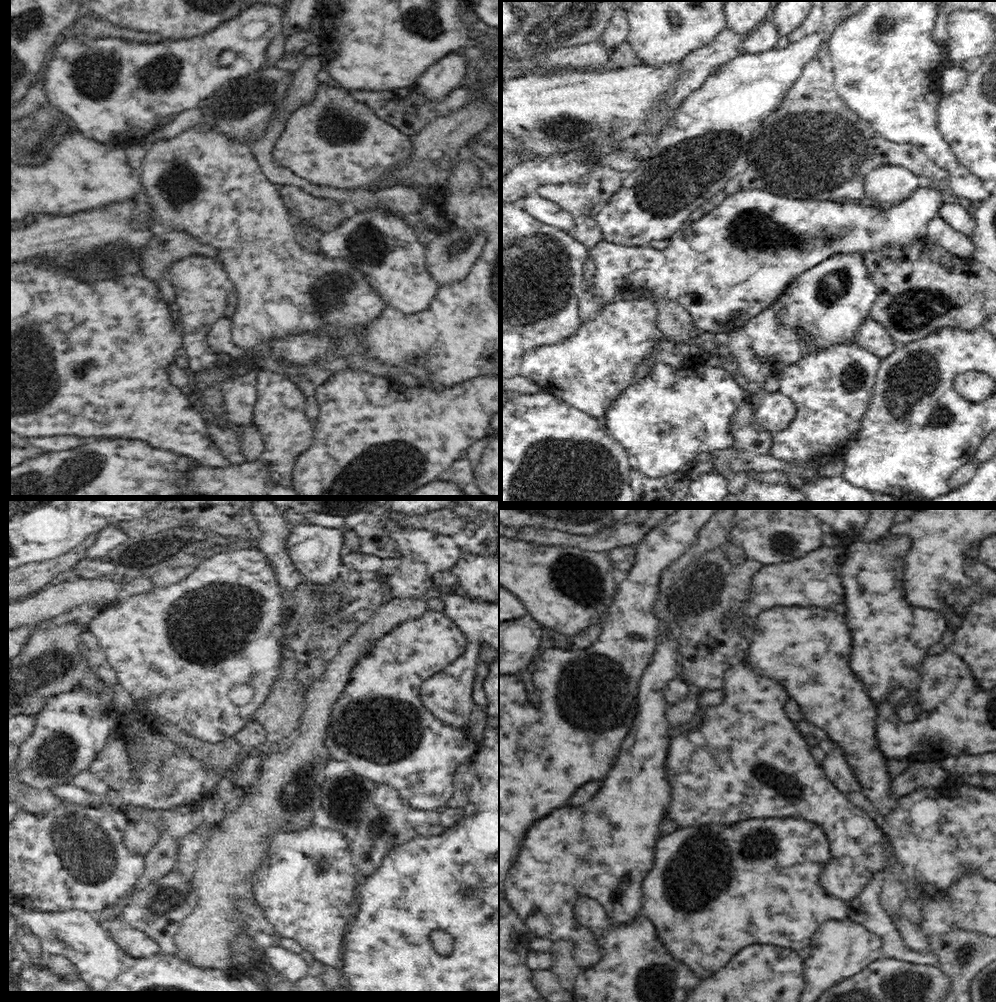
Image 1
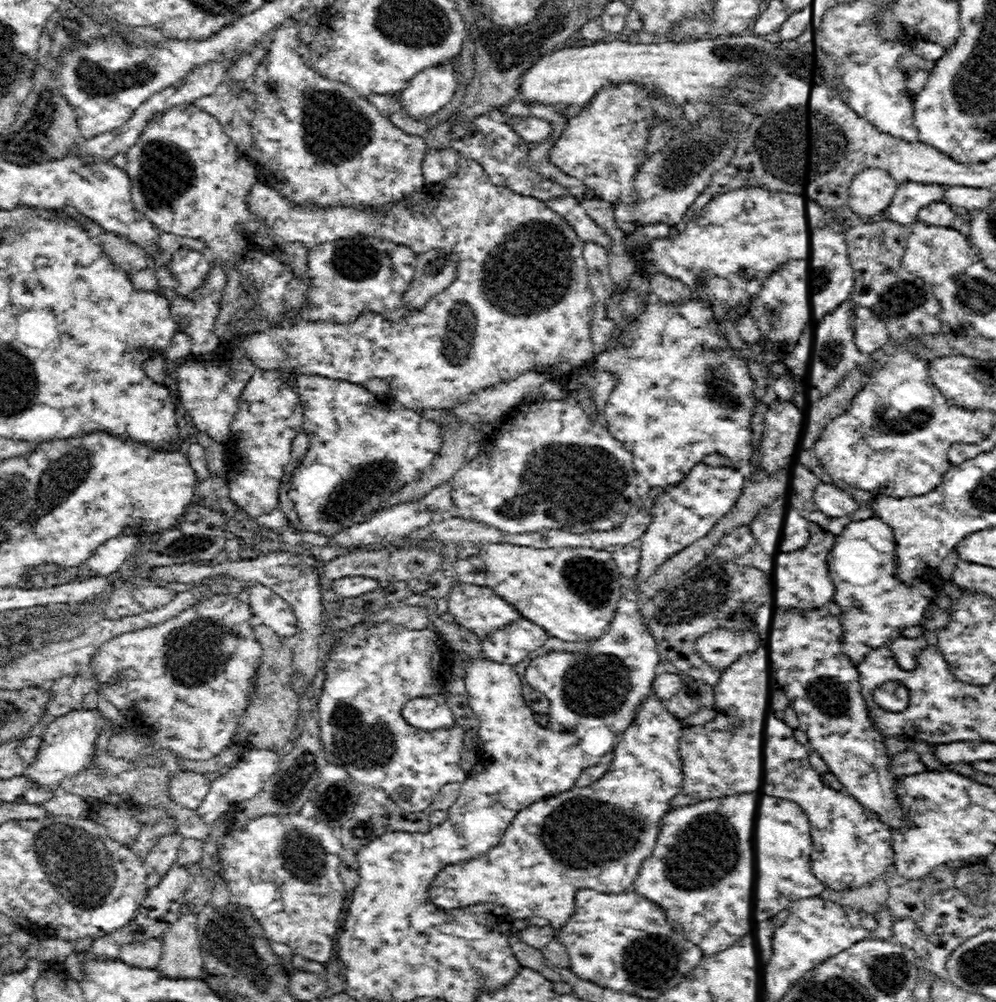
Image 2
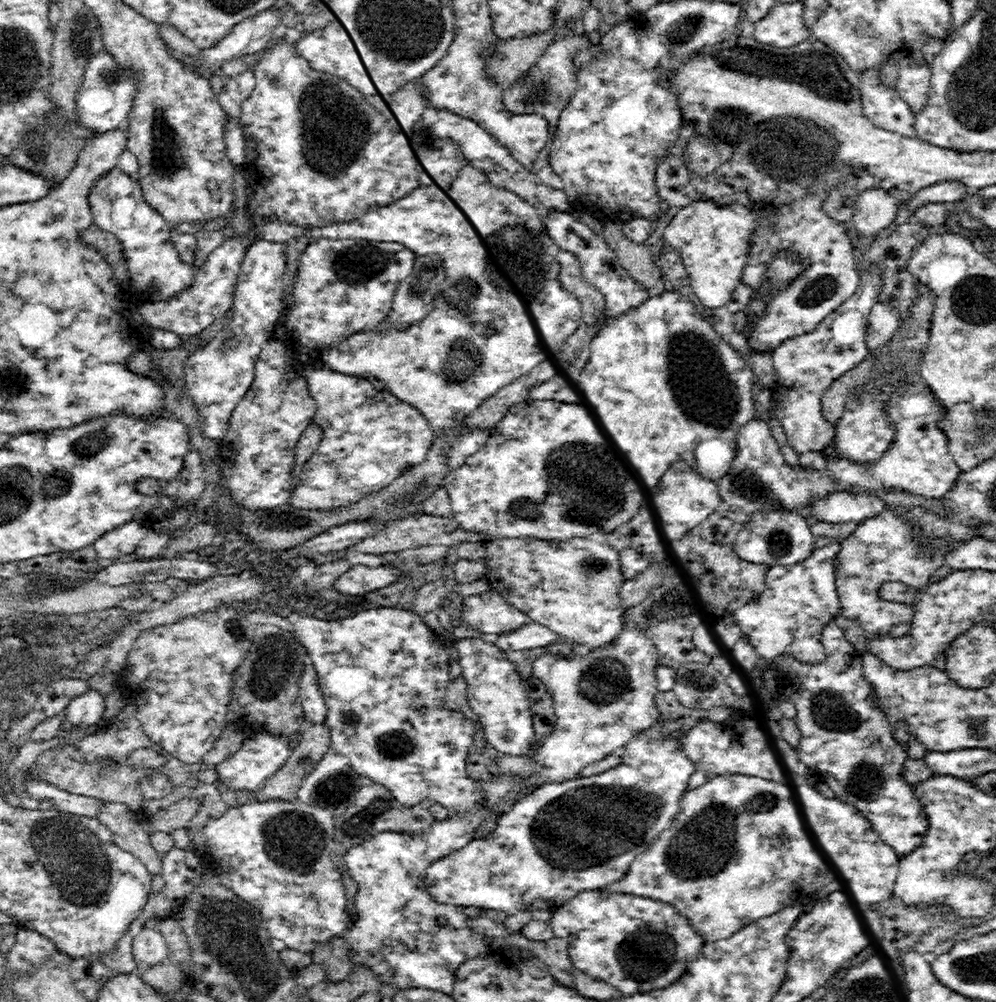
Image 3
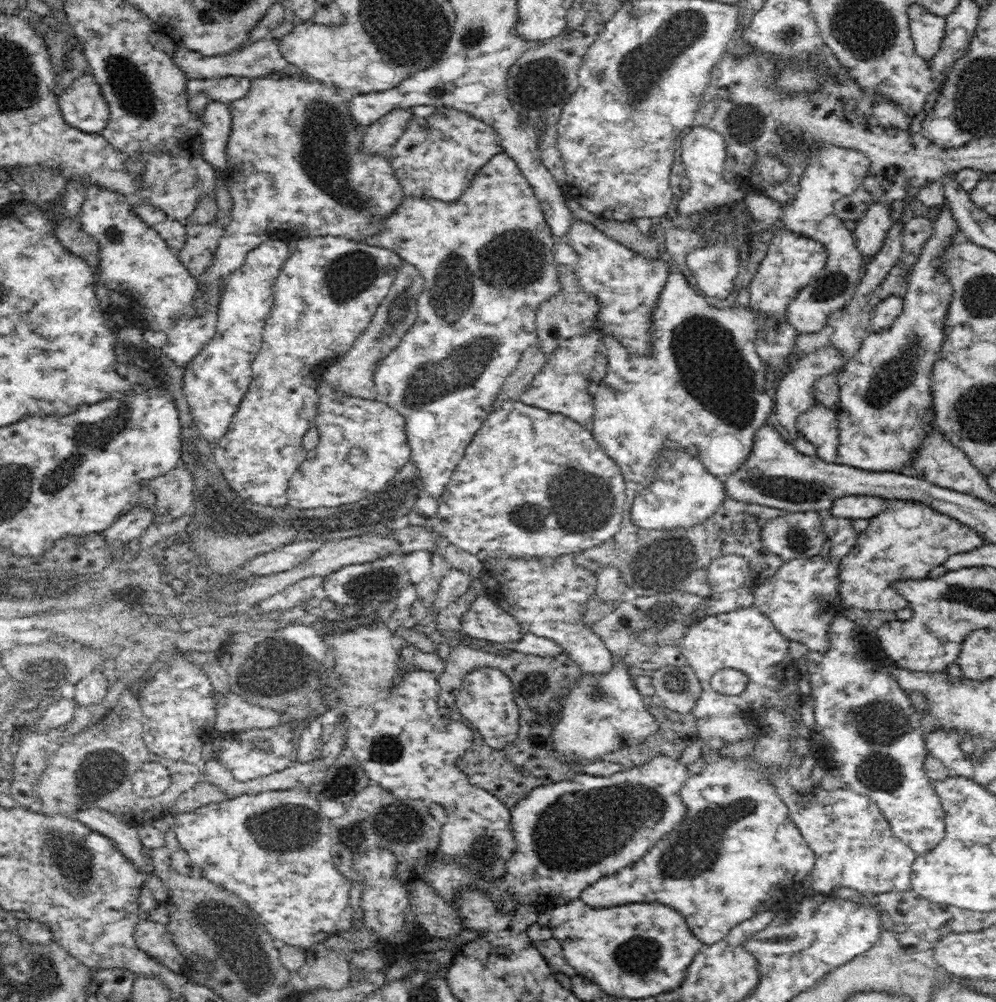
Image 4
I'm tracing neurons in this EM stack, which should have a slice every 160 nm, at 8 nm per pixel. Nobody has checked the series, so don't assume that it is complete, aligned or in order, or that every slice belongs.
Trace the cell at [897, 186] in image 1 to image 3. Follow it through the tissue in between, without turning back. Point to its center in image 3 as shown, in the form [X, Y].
[875, 210]

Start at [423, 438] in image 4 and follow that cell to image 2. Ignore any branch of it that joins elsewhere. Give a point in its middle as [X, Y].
[521, 299]

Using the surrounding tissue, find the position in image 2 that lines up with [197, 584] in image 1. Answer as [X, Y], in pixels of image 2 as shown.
[187, 612]

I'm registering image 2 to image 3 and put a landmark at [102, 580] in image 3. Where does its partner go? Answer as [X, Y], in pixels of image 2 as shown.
[100, 582]

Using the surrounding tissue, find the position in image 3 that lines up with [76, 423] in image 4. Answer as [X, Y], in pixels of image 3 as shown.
[78, 422]

